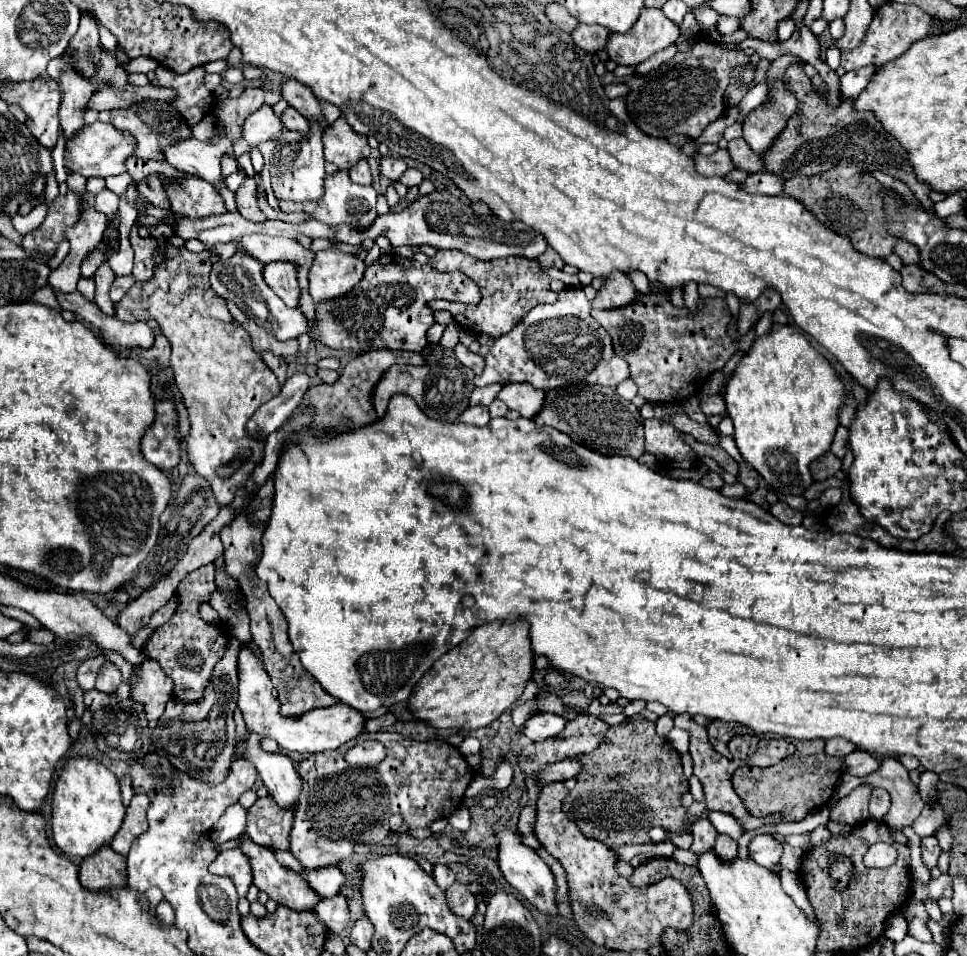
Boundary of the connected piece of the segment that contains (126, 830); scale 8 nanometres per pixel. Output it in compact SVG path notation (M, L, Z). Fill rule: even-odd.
M133 795L131 805L127 807L125 821L123 821L121 829L117 831L117 835L109 843L113 847L113 851L117 851L119 855L127 855L131 843L141 833L147 831L147 819L145 819L147 807L149 807L149 797L147 795Z

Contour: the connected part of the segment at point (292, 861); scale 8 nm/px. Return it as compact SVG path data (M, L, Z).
M275 851L275 855L277 855L277 861L279 861L283 867L287 867L287 869L291 869L291 871L299 873L299 875L303 875L303 873L305 873L303 865L293 857L293 853L291 853L291 851Z

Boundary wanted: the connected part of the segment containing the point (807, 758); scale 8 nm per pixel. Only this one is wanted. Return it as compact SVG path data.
M797 741L797 751L793 757L781 763L761 769L741 765L733 773L733 789L741 797L743 805L753 817L767 817L771 813L783 813L785 821L801 821L805 815L829 801L835 785L841 779L843 759L825 753L825 741Z

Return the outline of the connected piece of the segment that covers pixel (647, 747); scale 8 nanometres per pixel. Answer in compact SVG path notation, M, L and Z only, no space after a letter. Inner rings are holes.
M633 715L627 721L611 727L605 733L603 743L593 753L577 755L575 759L581 763L583 769L575 777L577 779L575 789L571 789L563 799L563 811L571 821L577 823L577 827L585 837L597 839L611 849L625 843L633 845L641 843L641 829L651 827L669 829L673 823L673 799L669 795L683 795L689 791L689 783L683 775L679 753L669 745L667 739L655 733L655 723L647 721L641 715ZM609 775L623 775L623 783L611 781Z

